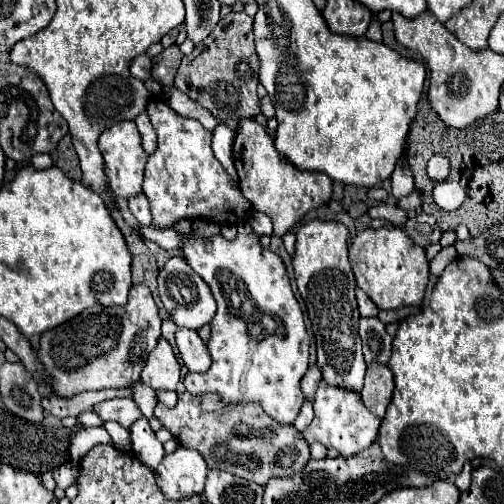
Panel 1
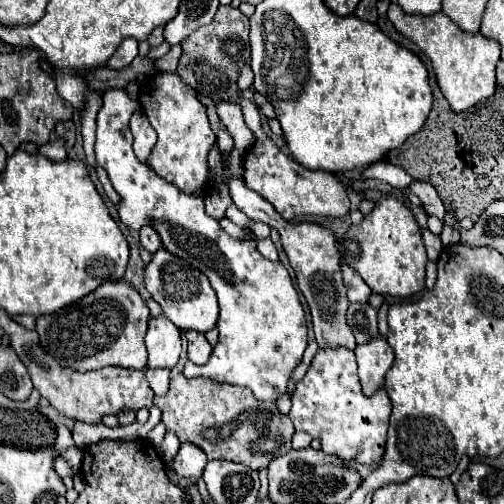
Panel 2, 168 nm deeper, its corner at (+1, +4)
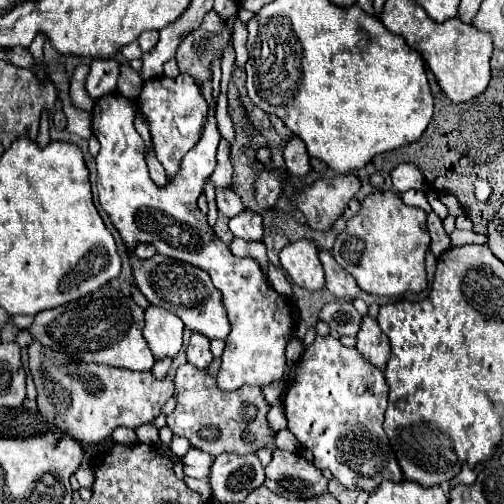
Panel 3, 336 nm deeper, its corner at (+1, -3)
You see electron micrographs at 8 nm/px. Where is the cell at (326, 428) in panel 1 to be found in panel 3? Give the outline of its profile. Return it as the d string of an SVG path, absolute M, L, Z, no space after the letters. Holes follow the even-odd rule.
M316 336L316 342L304 354L294 384L284 394L284 414L288 430L304 448L312 450L318 470L330 470L348 488L372 492L384 480L402 480L396 456L382 430L386 400L388 384L382 370L372 368L356 348L346 348L338 338Z

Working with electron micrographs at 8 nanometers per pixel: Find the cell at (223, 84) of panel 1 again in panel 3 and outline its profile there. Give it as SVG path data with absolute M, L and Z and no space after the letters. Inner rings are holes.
M208 12L204 24L184 38L176 52L180 72L200 84L212 82L212 62L222 58L224 48L232 46L234 26L228 26L216 12Z

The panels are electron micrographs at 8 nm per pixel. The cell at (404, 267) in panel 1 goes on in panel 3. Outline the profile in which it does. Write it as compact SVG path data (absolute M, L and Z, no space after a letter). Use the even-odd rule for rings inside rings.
M374 192L362 200L362 210L354 218L350 218L346 230L338 234L332 248L332 256L348 274L354 276L354 280L364 292L380 298L396 298L406 292L422 292L428 286L424 268L428 244L430 234L426 228L426 214L420 208L404 206L400 196L394 192Z

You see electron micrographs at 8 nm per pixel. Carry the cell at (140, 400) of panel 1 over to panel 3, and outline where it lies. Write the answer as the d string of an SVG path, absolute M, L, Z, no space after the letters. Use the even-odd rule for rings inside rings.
M38 342L28 344L28 368L38 390L38 410L44 420L84 444L102 442L118 426L136 428L150 424L174 394L174 384L168 376L156 380L150 372L68 360L68 356L52 352Z

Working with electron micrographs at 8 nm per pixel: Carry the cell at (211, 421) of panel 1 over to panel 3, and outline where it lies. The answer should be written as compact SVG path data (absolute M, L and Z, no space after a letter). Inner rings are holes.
M184 364L176 370L174 392L176 392L176 408L166 418L168 428L172 430L174 436L188 438L192 448L204 450L210 456L218 456L218 454L224 454L224 452L246 456L246 454L256 454L262 448L274 448L276 432L270 428L268 418L266 418L266 414L270 410L270 404L264 400L264 394L262 394L260 388L240 388L240 390L234 390L234 392L224 392L224 390L216 388L216 384L212 384L212 376L208 376L208 368L198 370L192 364Z

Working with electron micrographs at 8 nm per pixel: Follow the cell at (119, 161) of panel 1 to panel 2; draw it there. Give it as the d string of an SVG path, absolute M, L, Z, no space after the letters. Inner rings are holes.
M108 89L102 93L102 109L98 111L98 139L96 139L96 159L98 163L108 171L110 183L120 195L118 203L118 217L120 221L140 231L144 225L152 225L156 233L162 239L162 247L170 251L172 255L178 255L182 259L188 259L194 267L198 267L212 283L212 289L218 295L220 303L220 319L218 319L218 331L220 341L214 347L210 359L206 365L192 365L188 363L184 369L184 377L206 377L220 383L230 385L242 385L250 387L254 397L260 401L276 401L280 393L286 391L288 377L292 369L300 363L302 353L306 349L306 319L304 309L298 299L298 291L292 285L292 279L286 271L286 267L278 261L272 263L266 257L262 257L256 249L256 241L238 241L232 239L214 217L208 217L204 211L204 199L196 195L188 195L176 187L172 187L168 181L164 181L160 175L156 175L146 163L142 163L134 151L132 151L132 133L130 133L130 117L138 109L138 101L128 97L126 89Z

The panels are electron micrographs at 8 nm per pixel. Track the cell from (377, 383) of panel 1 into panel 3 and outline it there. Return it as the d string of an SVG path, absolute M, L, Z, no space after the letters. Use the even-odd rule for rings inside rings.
M364 316L364 324L362 324L356 340L358 340L356 348L360 350L360 354L364 356L366 362L370 362L374 368L386 366L386 360L390 356L390 342L384 336L384 332L380 332L380 326L374 318Z

